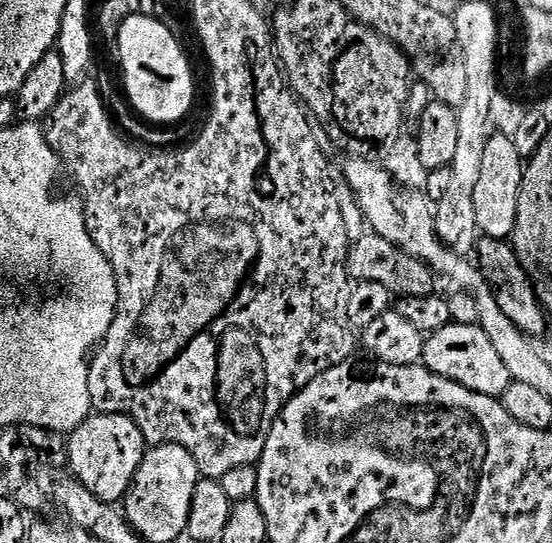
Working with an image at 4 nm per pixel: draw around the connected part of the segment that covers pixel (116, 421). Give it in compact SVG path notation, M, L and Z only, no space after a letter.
M93 413L75 428L68 439L67 455L69 451L69 467L74 475L72 478L104 503L120 504L128 496L133 478L145 460L147 444L139 425L135 425L135 421L125 415Z

